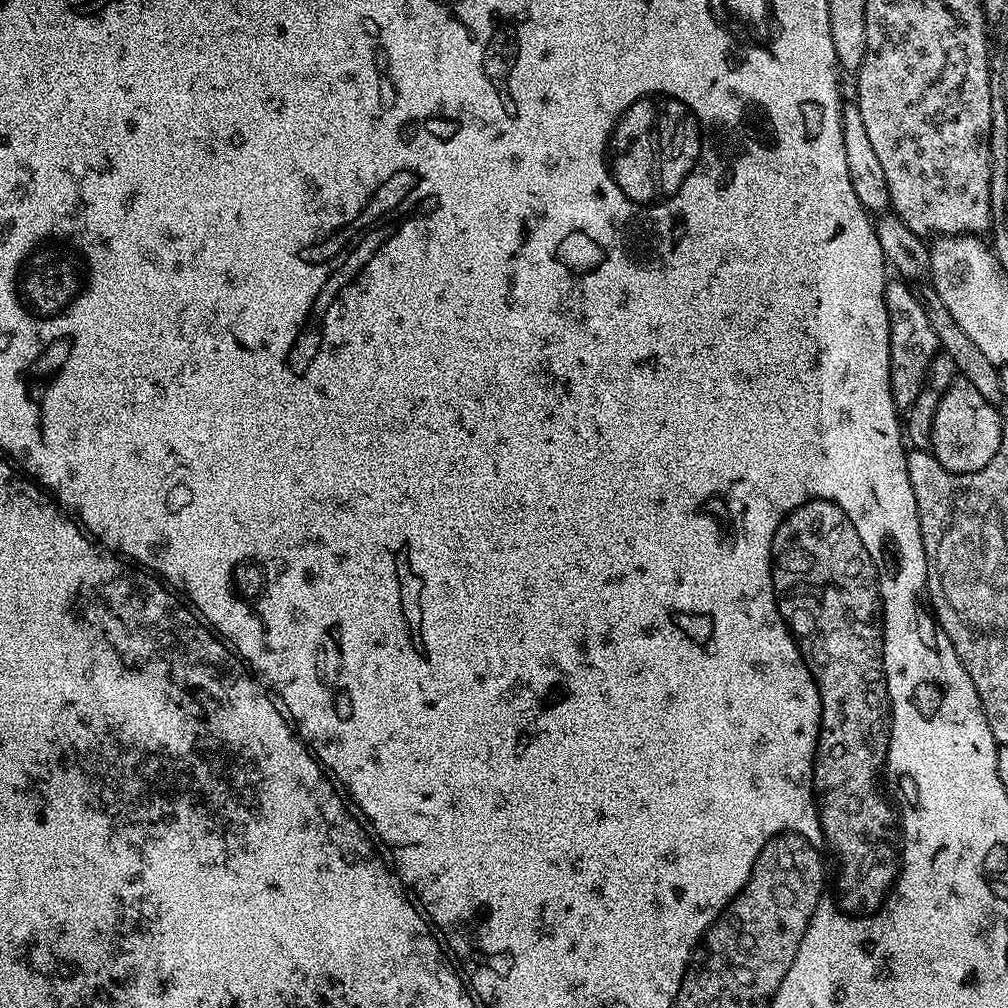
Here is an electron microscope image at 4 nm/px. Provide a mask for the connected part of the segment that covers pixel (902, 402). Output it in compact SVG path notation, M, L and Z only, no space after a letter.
M903 278L889 279L884 286L884 301L890 318L890 386L900 410L906 410L921 399L920 391L925 391L928 367L940 348L934 326L930 326L930 318L926 318L926 310L920 305L919 295L908 288L911 288L909 281Z

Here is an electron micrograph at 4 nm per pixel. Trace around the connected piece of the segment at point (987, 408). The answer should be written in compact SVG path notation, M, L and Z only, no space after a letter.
M957 379L946 389L935 403L934 426L932 427L931 453L936 461L951 472L977 472L998 454L1002 438L997 405L986 402L970 382Z

